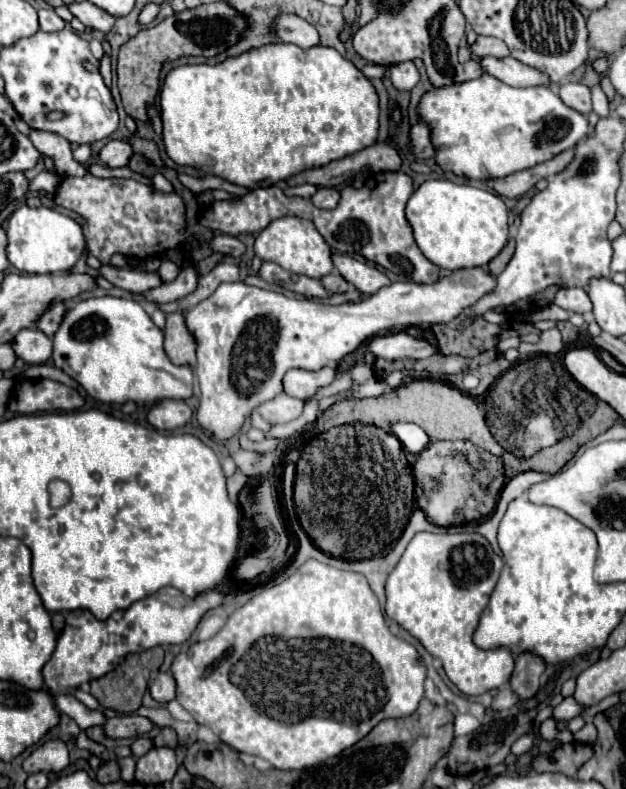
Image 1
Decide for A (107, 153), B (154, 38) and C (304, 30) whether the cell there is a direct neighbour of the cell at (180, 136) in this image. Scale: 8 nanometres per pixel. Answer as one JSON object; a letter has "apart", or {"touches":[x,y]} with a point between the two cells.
{"A":"apart","B":{"touches":[158,96]},"C":{"touches":[299,46]}}

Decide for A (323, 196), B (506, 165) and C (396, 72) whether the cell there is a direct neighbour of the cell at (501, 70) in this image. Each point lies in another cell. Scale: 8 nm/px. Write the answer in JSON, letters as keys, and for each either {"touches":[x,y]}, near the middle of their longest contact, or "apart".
{"A":"apart","B":{"touches":[510,84]},"C":"apart"}

